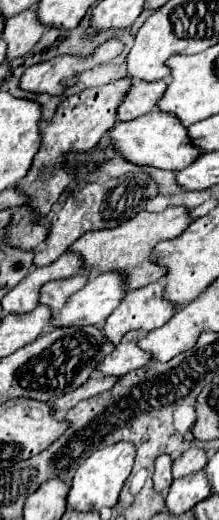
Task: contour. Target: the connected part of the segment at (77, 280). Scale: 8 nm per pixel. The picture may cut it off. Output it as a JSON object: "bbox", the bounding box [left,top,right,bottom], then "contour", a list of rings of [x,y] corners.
{"bbox":[39,274,89,314],"contour":[[[81,274],[81,276],[67,278],[67,280],[49,282],[49,284],[45,284],[45,288],[41,288],[39,302],[47,304],[51,308],[51,312],[57,314],[67,304],[69,296],[75,294],[75,292],[79,292],[87,284],[87,280],[89,280],[89,276],[87,274]]]}

